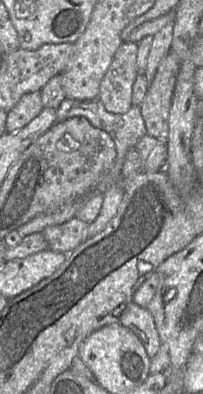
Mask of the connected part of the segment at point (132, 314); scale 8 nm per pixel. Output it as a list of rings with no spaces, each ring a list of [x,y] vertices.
[[[132,301],[124,309],[118,321],[140,339],[150,358],[155,356],[161,341],[154,319],[146,308],[142,308]]]

